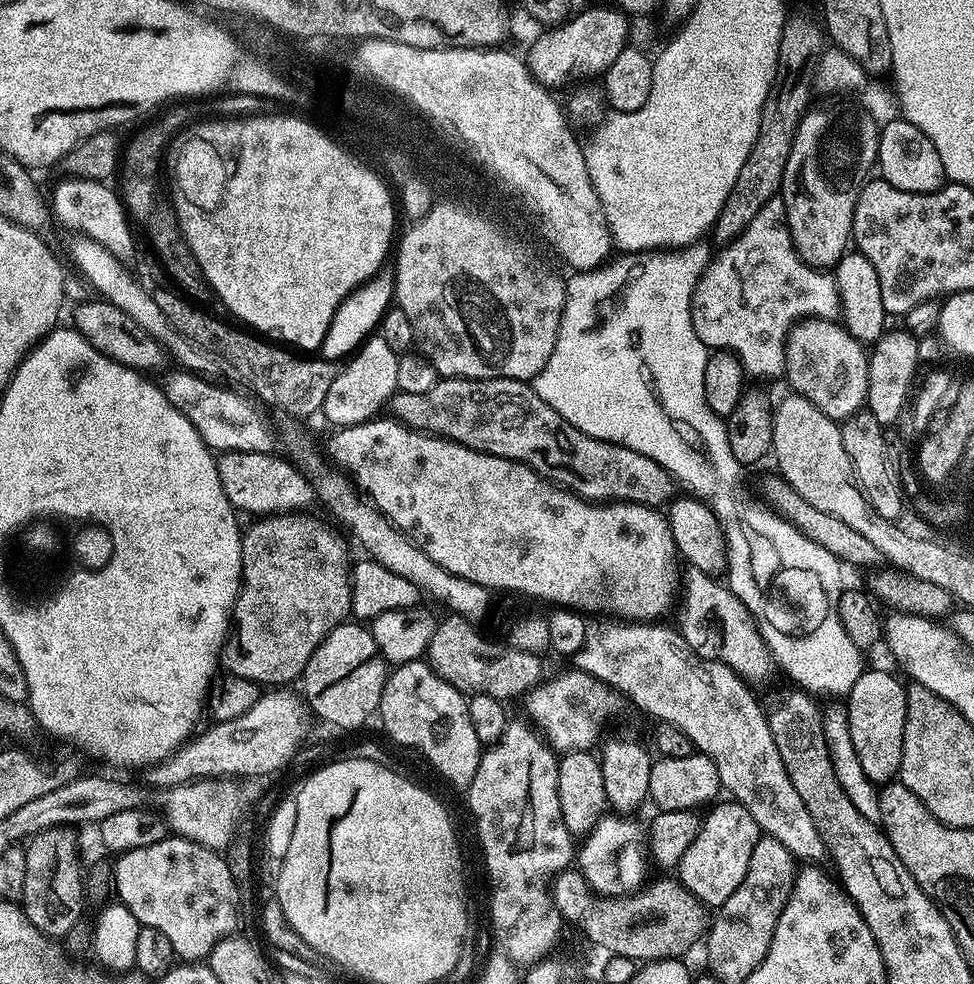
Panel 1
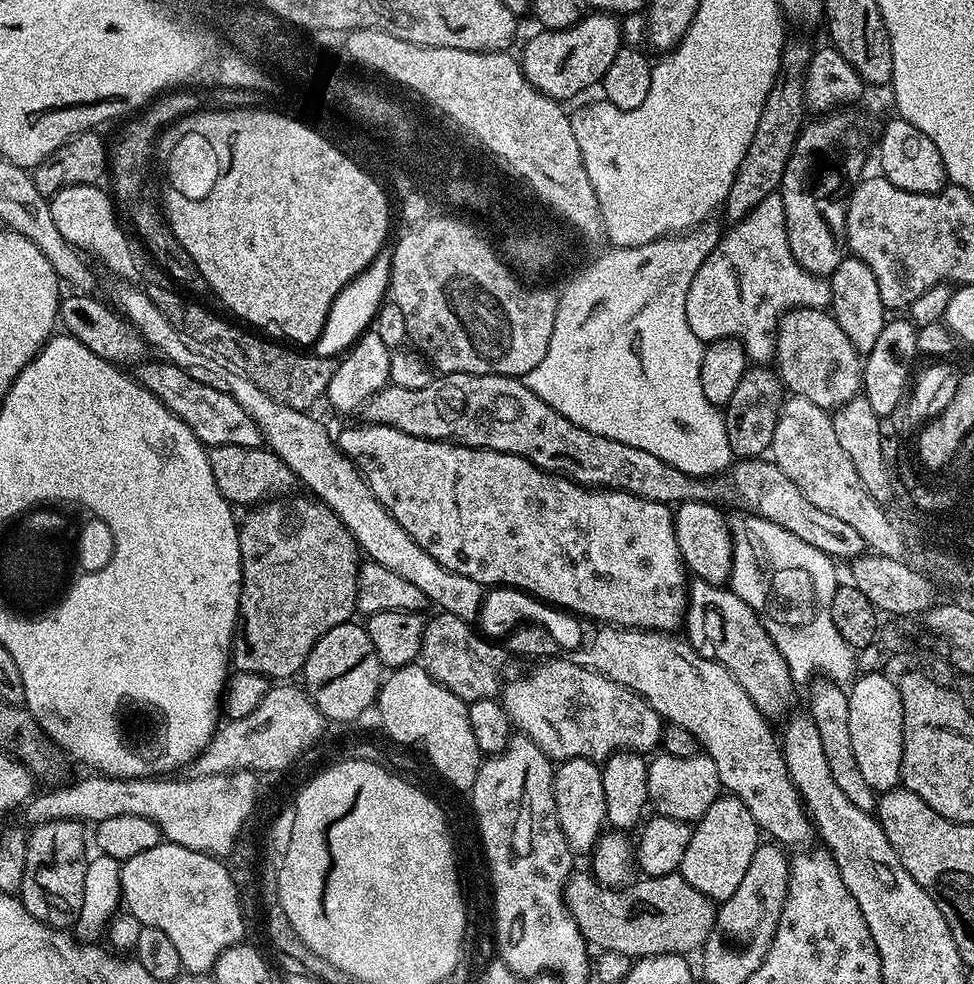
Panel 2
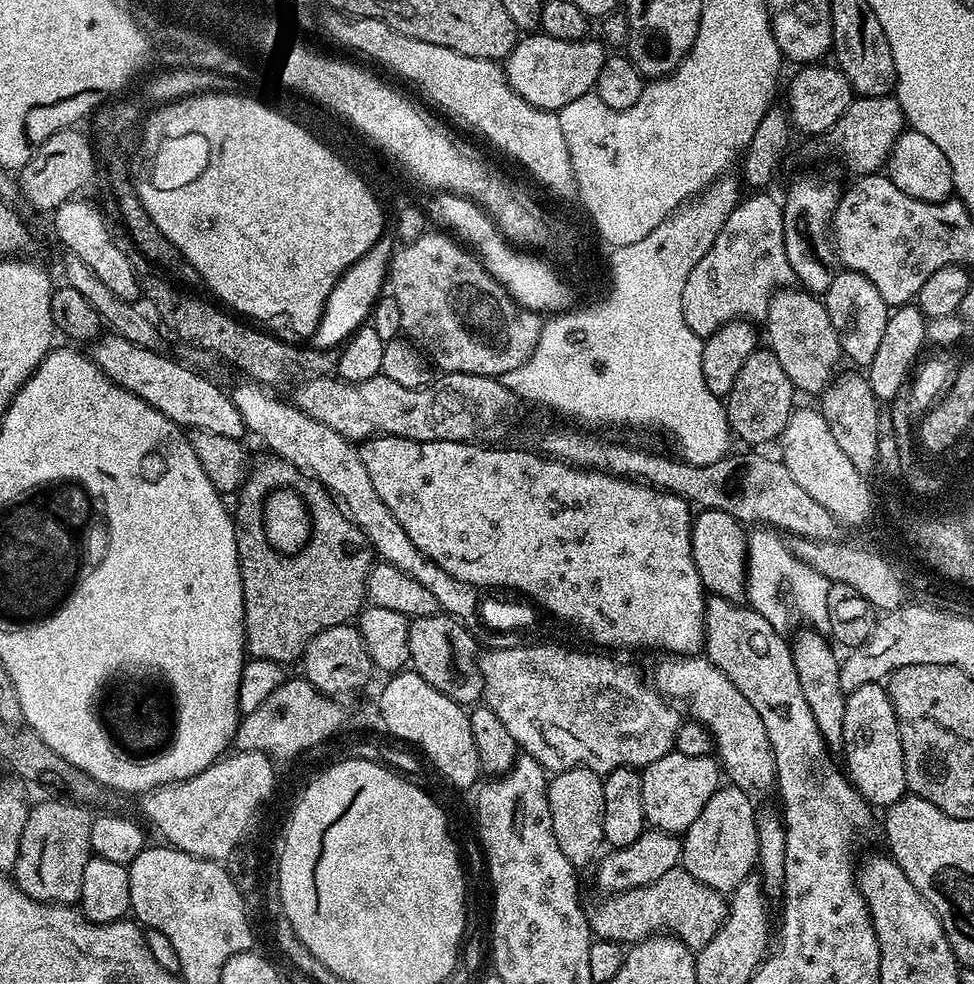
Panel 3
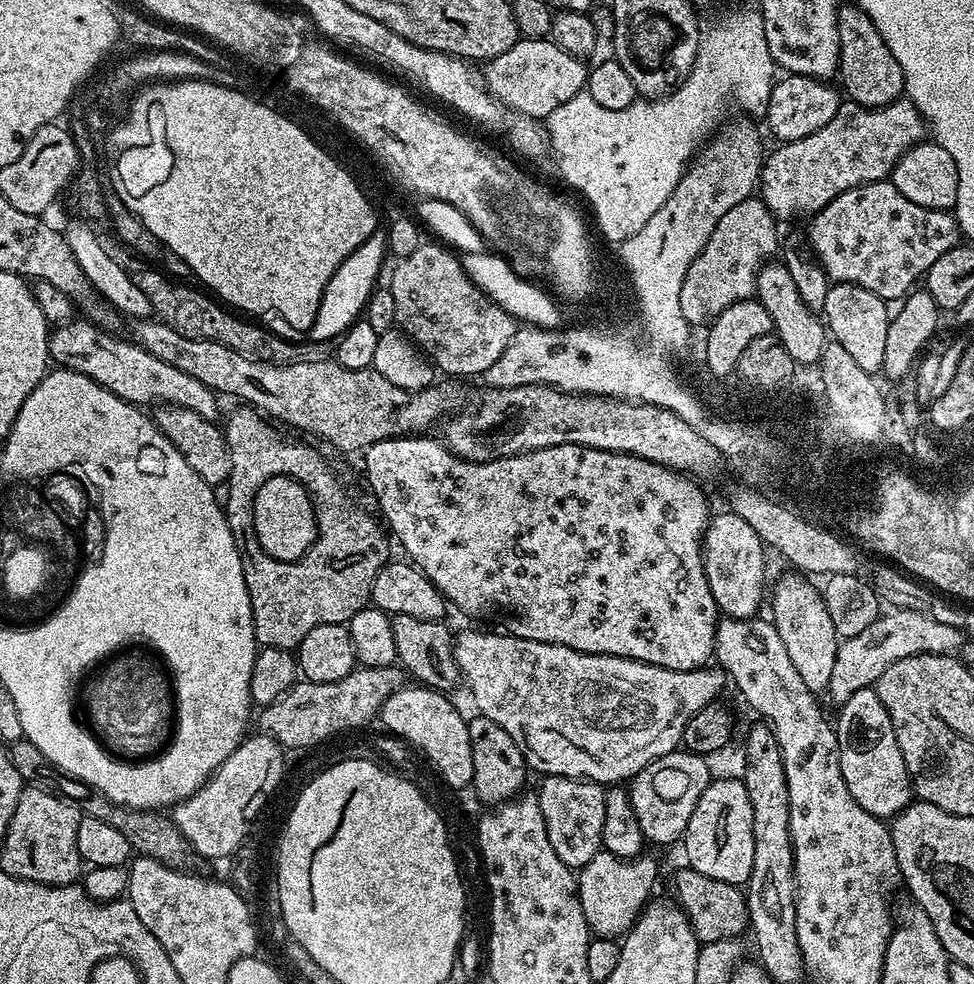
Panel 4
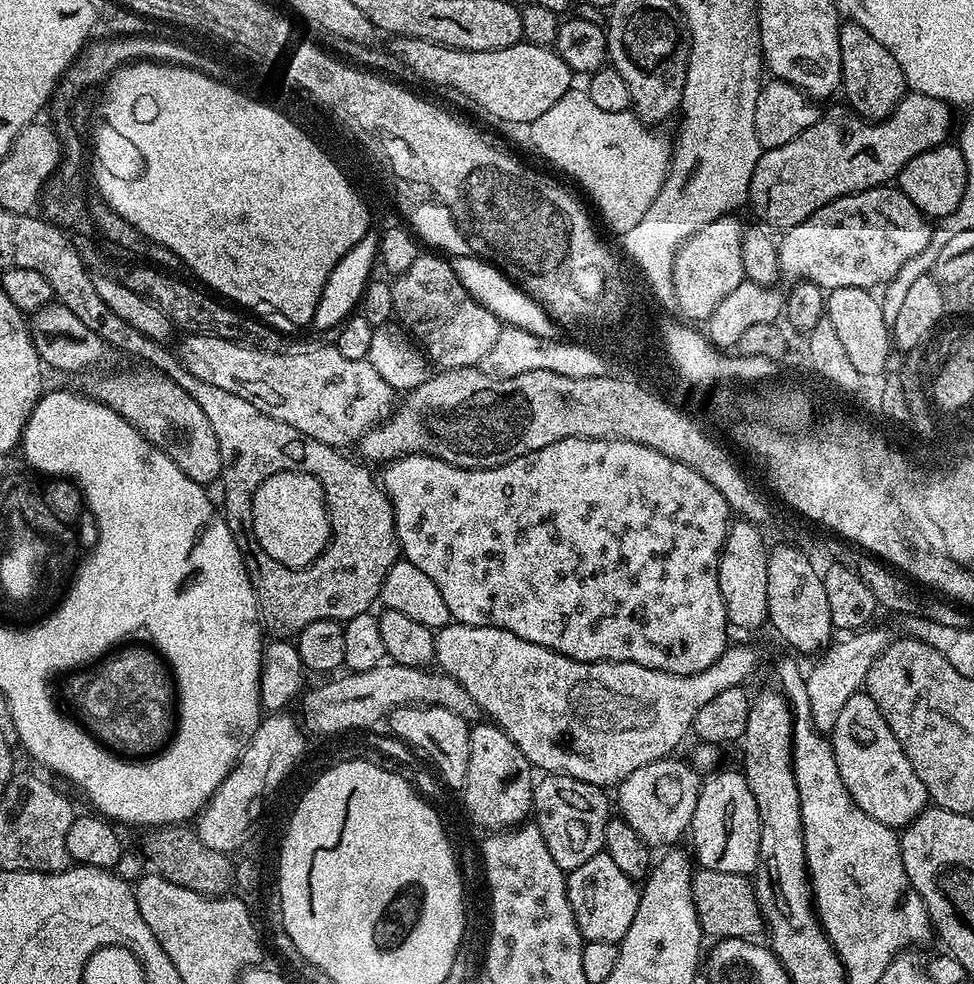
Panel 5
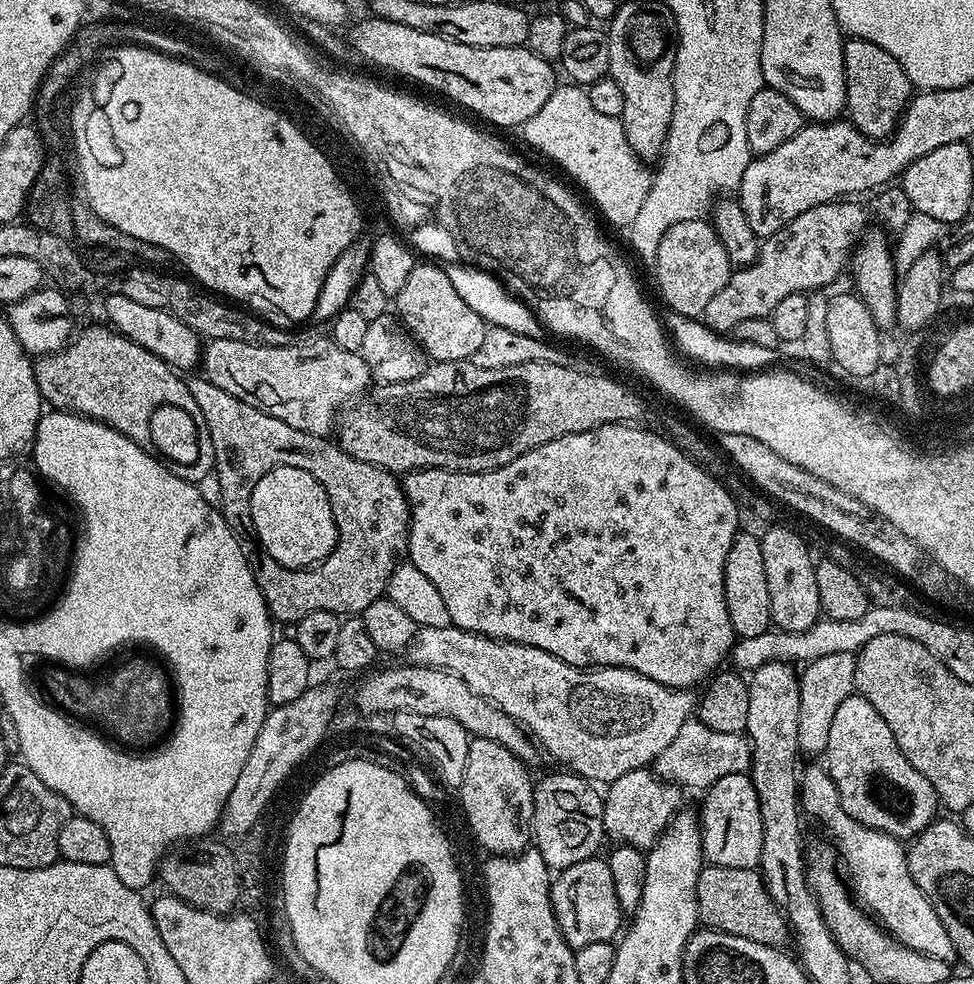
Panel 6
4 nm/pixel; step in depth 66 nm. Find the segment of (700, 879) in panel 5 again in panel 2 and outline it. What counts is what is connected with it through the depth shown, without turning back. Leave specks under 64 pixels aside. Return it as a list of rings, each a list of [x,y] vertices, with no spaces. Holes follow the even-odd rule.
[[[573,870],[564,884],[564,905],[570,910],[578,930],[593,949],[605,952],[617,952],[633,958],[641,956],[671,956],[673,954],[689,954],[703,949],[708,935],[716,921],[717,905],[706,898],[679,871],[665,876],[649,876],[627,886],[605,886],[592,875],[591,871]]]

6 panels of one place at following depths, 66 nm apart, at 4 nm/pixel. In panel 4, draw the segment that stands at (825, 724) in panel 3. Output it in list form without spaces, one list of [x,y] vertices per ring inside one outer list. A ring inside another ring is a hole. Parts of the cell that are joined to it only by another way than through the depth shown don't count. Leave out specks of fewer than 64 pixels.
[[[792,575],[782,577],[776,584],[773,596],[771,593],[770,623],[778,630],[778,638],[782,638],[782,646],[786,646],[786,654],[790,654],[790,662],[794,662],[802,682],[806,682],[812,692],[824,694],[828,691],[840,640],[834,630],[834,622],[830,622],[830,610],[826,610],[821,589],[817,585],[815,588],[807,575]]]

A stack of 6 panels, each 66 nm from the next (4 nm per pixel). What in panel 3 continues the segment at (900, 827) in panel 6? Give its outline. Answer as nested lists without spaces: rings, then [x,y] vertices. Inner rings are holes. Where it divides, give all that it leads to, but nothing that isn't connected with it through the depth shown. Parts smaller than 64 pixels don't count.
[[[883,683],[867,684],[847,693],[842,754],[848,758],[847,777],[869,805],[884,810],[908,792],[898,722]]]

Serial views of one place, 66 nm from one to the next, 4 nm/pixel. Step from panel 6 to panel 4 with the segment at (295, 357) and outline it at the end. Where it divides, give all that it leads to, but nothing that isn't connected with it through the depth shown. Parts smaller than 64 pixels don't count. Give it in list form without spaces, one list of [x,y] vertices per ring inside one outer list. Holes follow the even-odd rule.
[[[159,318],[138,320],[131,326],[133,327],[130,333],[131,339],[141,344],[150,354],[154,354],[154,358],[162,358],[162,362],[170,362],[170,366],[182,370],[182,374],[190,374],[190,378],[198,378],[198,382],[202,382],[217,394],[225,392],[228,396],[237,396],[240,399],[237,401],[267,414],[273,421],[285,420],[286,423],[293,424],[294,427],[301,428],[312,436],[321,436],[326,443],[333,444],[340,452],[360,454],[374,442],[403,438],[409,434],[427,433],[429,431],[427,428],[431,424],[438,423],[440,419],[443,421],[465,407],[464,388],[460,385],[463,383],[452,378],[441,379],[431,387],[423,388],[419,392],[411,392],[394,386],[373,367],[350,370],[338,363],[335,358],[322,362],[267,364],[265,360],[254,360],[251,356],[236,352],[230,346],[213,340],[186,338]]]

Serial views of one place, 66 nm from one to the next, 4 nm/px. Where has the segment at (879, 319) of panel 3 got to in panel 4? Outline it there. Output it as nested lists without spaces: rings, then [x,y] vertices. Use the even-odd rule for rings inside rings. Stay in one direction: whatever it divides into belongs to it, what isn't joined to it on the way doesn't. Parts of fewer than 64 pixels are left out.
[[[833,283],[822,309],[831,339],[841,344],[862,370],[879,373],[885,357],[886,334],[890,321],[889,305],[878,294],[857,284]]]

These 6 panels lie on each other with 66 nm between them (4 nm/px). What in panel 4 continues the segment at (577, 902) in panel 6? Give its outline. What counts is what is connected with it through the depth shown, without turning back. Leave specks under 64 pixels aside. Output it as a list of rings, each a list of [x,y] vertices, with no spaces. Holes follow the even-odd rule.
[[[603,850],[596,852],[594,858],[590,858],[590,862],[586,862],[586,866],[578,872],[580,905],[589,929],[600,938],[623,937],[649,903],[648,895],[656,884],[659,872],[659,866],[648,854],[622,860]]]

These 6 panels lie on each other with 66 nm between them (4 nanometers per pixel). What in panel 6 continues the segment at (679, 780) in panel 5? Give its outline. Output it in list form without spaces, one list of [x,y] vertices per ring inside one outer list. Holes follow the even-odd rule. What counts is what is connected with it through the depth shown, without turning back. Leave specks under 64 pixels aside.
[[[645,767],[630,770],[622,774],[622,778],[613,780],[603,793],[605,837],[609,841],[616,840],[612,842],[617,845],[630,844],[644,850],[651,848],[678,811],[675,790],[671,783],[665,782],[655,771]]]

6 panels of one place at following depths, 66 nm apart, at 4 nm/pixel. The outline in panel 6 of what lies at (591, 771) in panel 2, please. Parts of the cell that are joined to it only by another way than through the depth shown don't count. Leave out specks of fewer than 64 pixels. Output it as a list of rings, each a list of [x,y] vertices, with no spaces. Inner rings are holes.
[[[556,770],[549,776],[535,781],[532,793],[534,794],[534,814],[532,815],[531,843],[535,851],[542,854],[549,870],[563,870],[574,866],[583,860],[593,859],[600,848],[600,843],[605,843],[604,835],[604,798],[601,789],[593,781],[577,776],[571,770]]]

